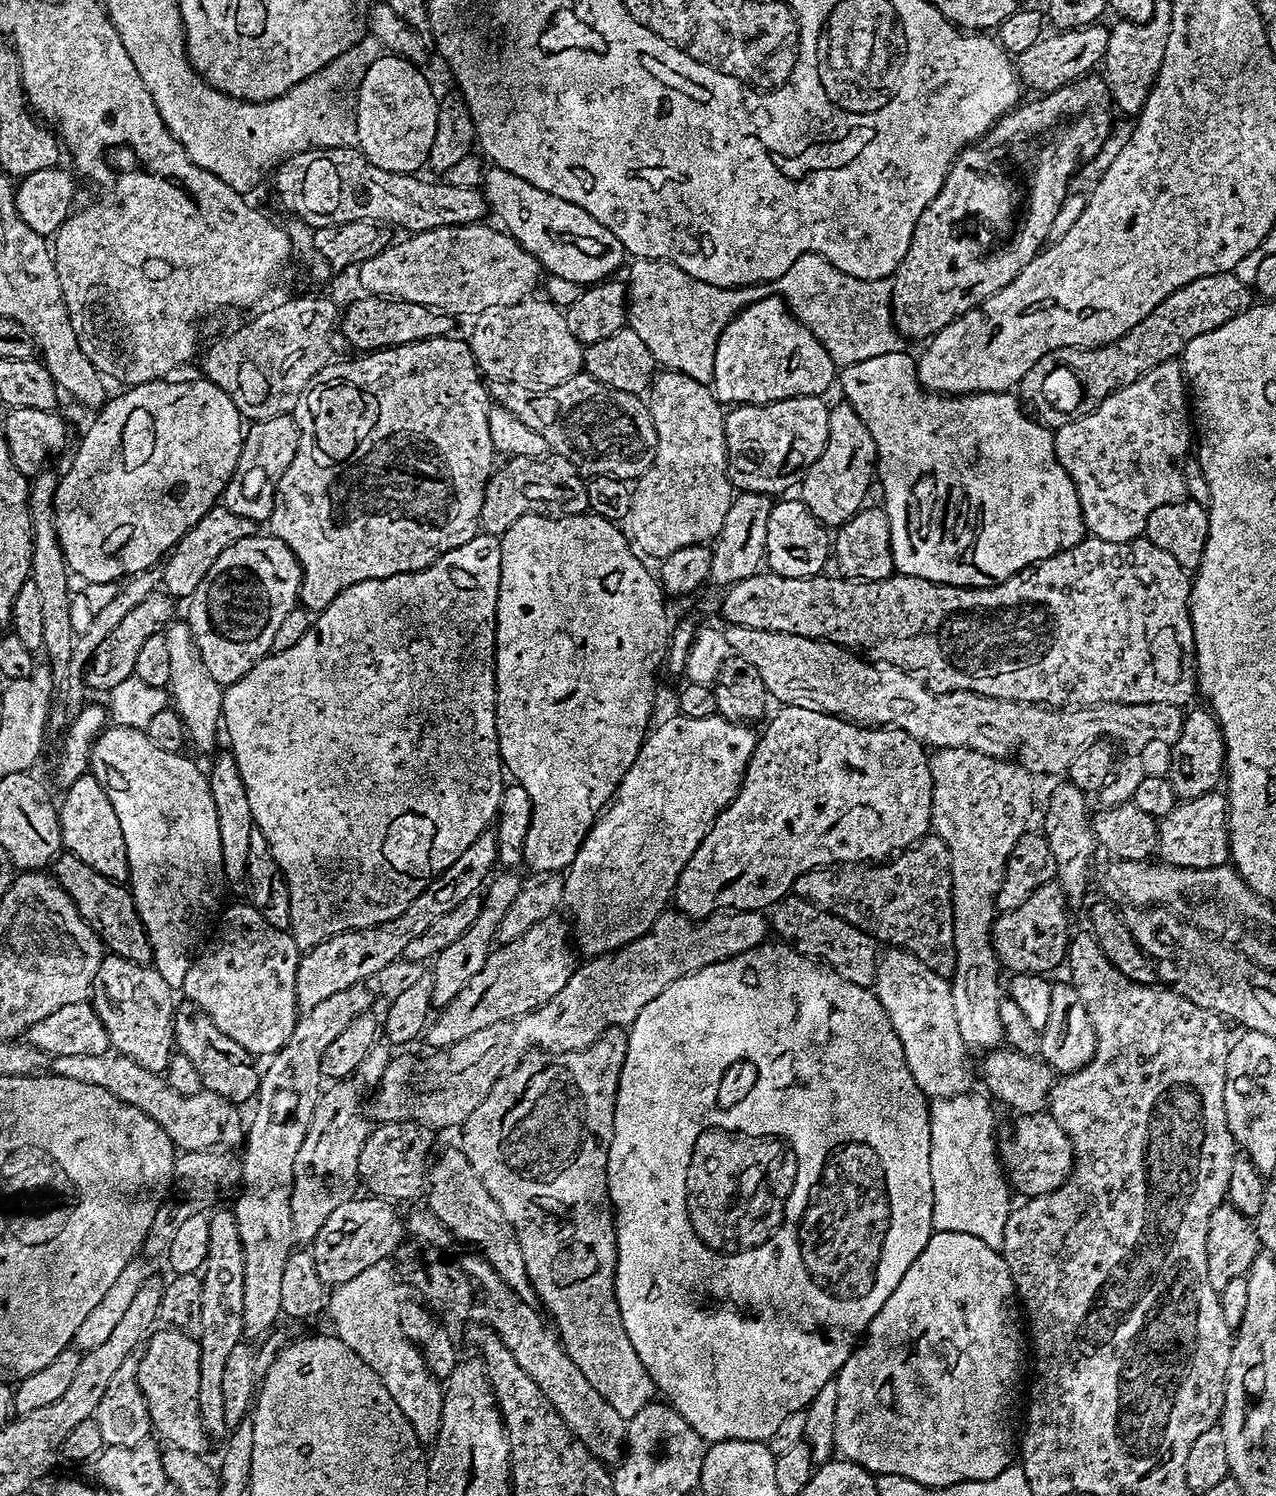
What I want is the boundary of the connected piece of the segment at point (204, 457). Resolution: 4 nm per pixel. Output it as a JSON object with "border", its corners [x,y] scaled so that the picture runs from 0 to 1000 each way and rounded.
{"border":[[[161,253],[150,254],[148,257],[132,257],[131,253],[119,254],[117,257],[105,257],[96,260],[95,265],[84,268],[82,272],[74,276],[75,281],[66,289],[63,298],[56,306],[56,311],[46,319],[44,329],[45,358],[48,363],[49,370],[53,377],[53,382],[57,386],[63,385],[64,388],[72,390],[89,390],[96,388],[115,380],[121,380],[131,372],[150,352],[160,346],[162,342],[170,339],[175,332],[176,326],[183,317],[183,311],[188,305],[190,296],[190,279],[183,269],[171,257]]]}

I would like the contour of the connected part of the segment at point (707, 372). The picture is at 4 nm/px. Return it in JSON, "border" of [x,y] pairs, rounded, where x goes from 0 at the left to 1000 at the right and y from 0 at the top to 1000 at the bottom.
{"border":[[[496,173],[491,177],[492,186],[491,191],[491,219],[497,221],[497,223],[500,223],[500,226],[503,226],[503,229],[506,229],[506,232],[509,233],[509,237],[513,237],[515,244],[518,247],[524,249],[534,249],[538,250],[538,253],[544,253],[544,255],[550,255],[557,257],[558,251],[560,250],[560,234],[563,231],[563,226],[566,223],[566,221],[569,221],[569,218],[574,214],[578,209],[588,203],[587,193],[582,193],[563,193],[563,191],[556,191],[553,189],[547,189],[547,186],[541,186],[541,183],[538,183],[538,180],[534,180],[531,178],[528,178],[524,174],[500,174]]]}

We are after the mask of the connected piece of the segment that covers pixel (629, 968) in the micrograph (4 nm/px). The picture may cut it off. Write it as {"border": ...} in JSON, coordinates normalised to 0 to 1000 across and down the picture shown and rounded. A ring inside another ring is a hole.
{"border":[[[521,608],[513,616],[513,619],[509,619],[509,622],[506,624],[503,624],[503,627],[500,627],[493,631],[488,631],[488,632],[484,634],[482,636],[475,636],[472,639],[466,639],[458,641],[457,643],[452,644],[451,649],[449,650],[447,656],[444,656],[444,659],[440,659],[440,662],[437,662],[437,664],[434,664],[434,667],[431,667],[431,670],[428,670],[424,674],[419,674],[418,676],[413,676],[411,679],[407,679],[402,682],[391,682],[390,683],[387,683],[387,686],[381,686],[381,689],[371,689],[371,691],[368,691],[365,694],[356,697],[352,701],[342,701],[336,703],[335,704],[336,706],[308,705],[298,719],[297,725],[294,725],[292,730],[295,731],[292,733],[292,739],[288,739],[288,745],[291,747],[295,751],[305,751],[306,750],[324,749],[326,751],[332,751],[332,753],[339,755],[344,755],[344,754],[354,754],[357,751],[357,753],[363,752],[364,749],[368,747],[368,745],[371,745],[371,742],[375,742],[378,734],[381,734],[381,731],[384,731],[387,723],[396,721],[396,720],[404,715],[404,712],[415,705],[414,703],[415,703],[416,701],[433,701],[433,704],[436,705],[440,703],[453,703],[457,701],[462,701],[476,687],[494,686],[498,683],[500,680],[500,678],[503,678],[503,675],[509,670],[513,670],[513,667],[516,667],[516,664],[519,664],[519,662],[522,662],[522,659],[525,659],[525,656],[531,656],[531,654],[534,654],[538,651],[544,651],[547,648],[550,648],[550,646],[556,646],[560,643],[566,643],[569,640],[578,639],[589,634],[593,634],[596,631],[600,630],[600,629],[603,628],[603,626],[603,618],[598,609],[575,610],[571,608],[569,610],[560,610],[556,612],[543,614],[536,612],[536,610],[532,608]]]}

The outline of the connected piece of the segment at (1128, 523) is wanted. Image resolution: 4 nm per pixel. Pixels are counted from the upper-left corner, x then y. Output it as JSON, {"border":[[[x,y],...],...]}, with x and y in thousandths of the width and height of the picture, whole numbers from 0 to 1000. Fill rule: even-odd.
{"border":[[[922,241],[911,242],[911,245],[886,255],[886,258],[869,263],[867,272],[868,278],[864,274],[859,274],[850,281],[853,281],[856,286],[868,281],[868,289],[853,289],[852,282],[843,281],[843,289],[831,287],[827,289],[828,303],[829,309],[832,309],[835,317],[839,317],[843,324],[850,354],[867,362],[886,362],[897,358],[898,346],[901,346],[908,338],[923,336],[929,332],[926,308],[932,304],[931,299],[936,297],[936,283],[933,280],[927,245]]]}

